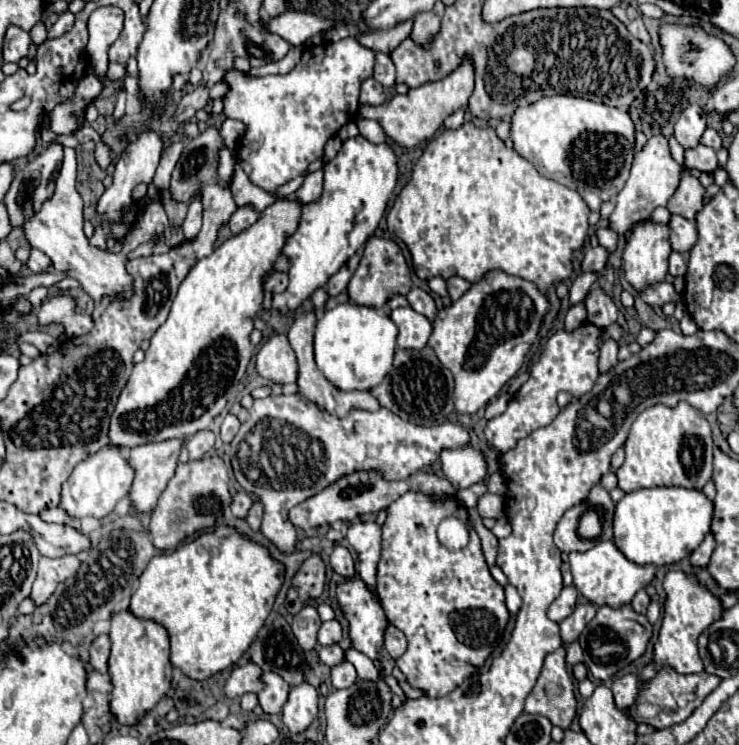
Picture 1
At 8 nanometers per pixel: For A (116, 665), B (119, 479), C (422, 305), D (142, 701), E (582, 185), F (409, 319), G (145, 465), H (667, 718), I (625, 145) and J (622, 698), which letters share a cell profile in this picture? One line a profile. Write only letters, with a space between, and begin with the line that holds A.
A D
B
C
E I
F
G
H
J

